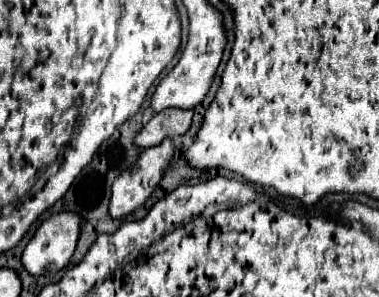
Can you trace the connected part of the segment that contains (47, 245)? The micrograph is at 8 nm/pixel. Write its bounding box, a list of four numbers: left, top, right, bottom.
[21,211,81,275]

